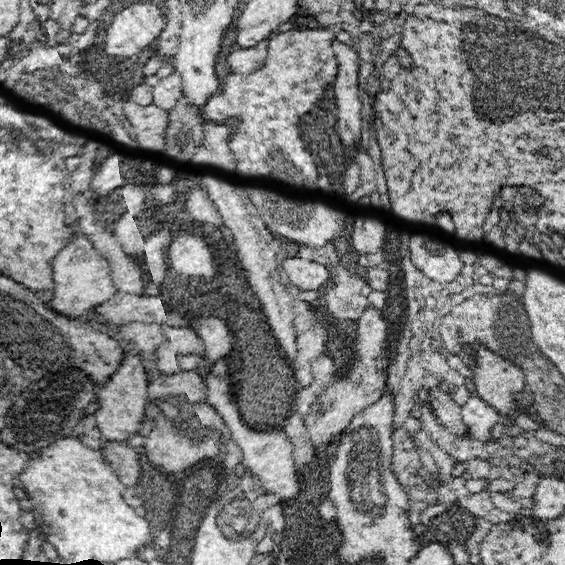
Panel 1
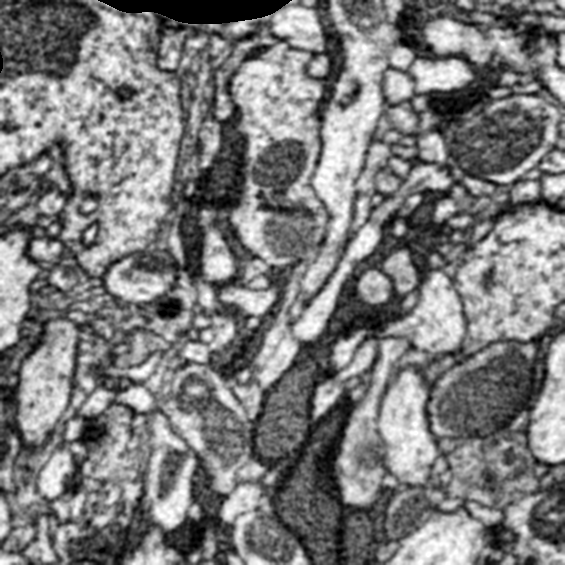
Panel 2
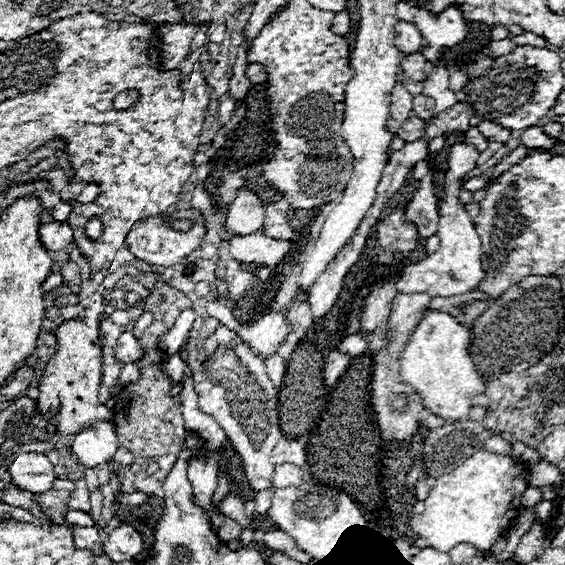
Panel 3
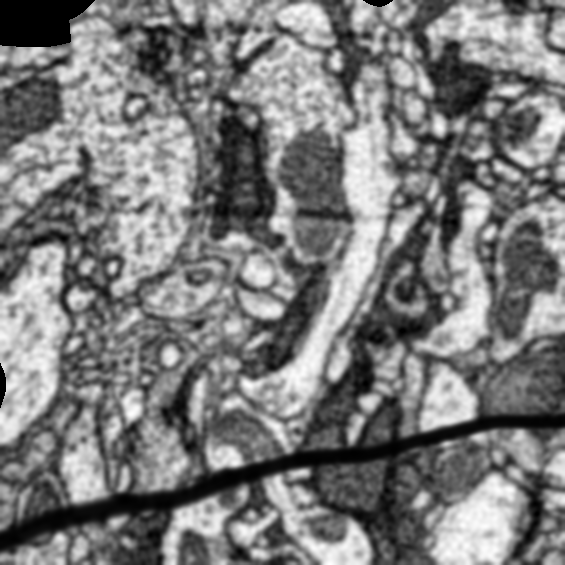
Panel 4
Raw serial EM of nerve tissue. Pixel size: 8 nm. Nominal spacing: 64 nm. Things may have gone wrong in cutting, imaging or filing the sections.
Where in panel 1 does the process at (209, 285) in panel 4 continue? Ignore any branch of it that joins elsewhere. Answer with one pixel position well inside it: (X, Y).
(434, 258)

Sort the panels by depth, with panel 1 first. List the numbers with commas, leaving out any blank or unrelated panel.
1, 2, 3, 4

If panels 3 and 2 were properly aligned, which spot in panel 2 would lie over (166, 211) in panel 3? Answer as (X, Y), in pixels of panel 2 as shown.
(146, 251)

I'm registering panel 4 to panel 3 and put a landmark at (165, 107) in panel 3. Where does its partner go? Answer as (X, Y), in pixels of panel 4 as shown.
(171, 118)

